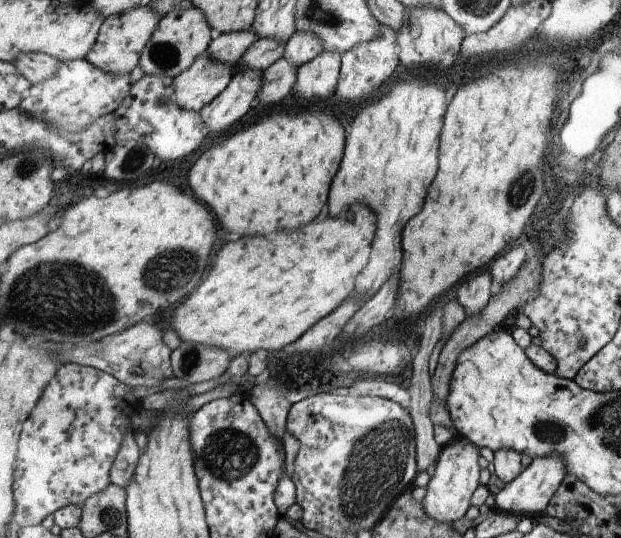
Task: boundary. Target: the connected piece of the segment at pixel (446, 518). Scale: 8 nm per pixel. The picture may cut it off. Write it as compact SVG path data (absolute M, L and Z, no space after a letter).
M459 435L446 443L438 457L434 474L427 485L427 494L424 500L426 512L440 522L457 522L467 515L471 507L472 497L481 485L481 453L479 446L471 440Z

